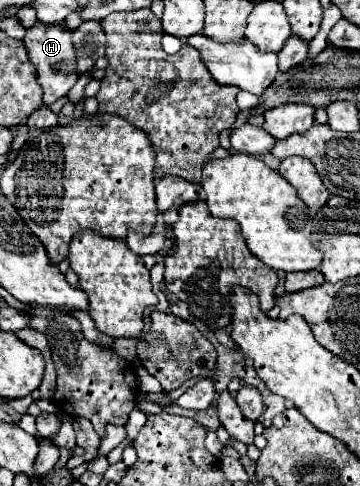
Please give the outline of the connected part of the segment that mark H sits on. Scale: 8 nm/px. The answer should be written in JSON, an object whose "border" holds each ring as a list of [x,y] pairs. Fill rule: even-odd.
{"border":[[[36,23],[34,27],[26,29],[24,45],[28,49],[28,57],[30,57],[32,65],[36,67],[38,83],[44,89],[44,103],[52,105],[54,101],[64,97],[78,81],[76,55],[74,55],[74,47],[72,47],[72,31],[64,29],[64,23],[60,27],[44,27],[42,23]]]}

